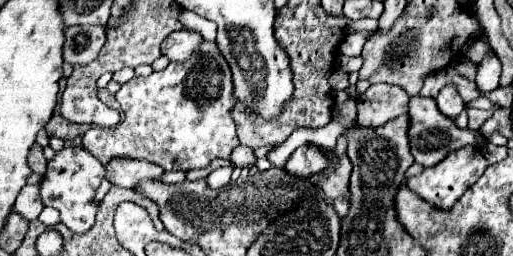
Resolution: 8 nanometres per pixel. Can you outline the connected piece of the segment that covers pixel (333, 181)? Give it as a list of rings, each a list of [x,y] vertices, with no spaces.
[[[343,156],[343,158],[339,160],[339,164],[337,164],[337,172],[331,174],[327,180],[323,180],[323,178],[319,180],[319,186],[321,186],[321,190],[325,192],[327,198],[331,198],[331,200],[335,200],[335,198],[339,198],[339,196],[343,196],[343,198],[347,198],[347,200],[351,198],[351,192],[349,192],[351,170],[353,170],[353,166],[351,166],[349,158]]]

